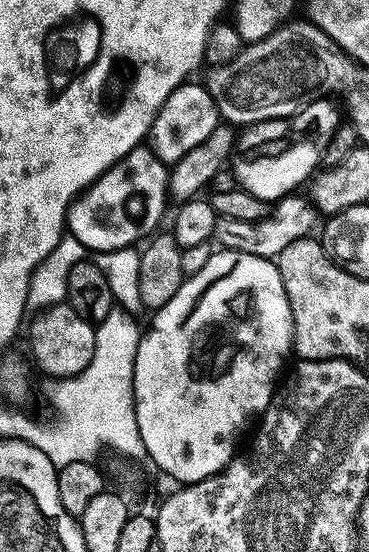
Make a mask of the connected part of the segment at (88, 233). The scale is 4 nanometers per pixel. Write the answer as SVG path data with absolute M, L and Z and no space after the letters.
M138 147L128 155L119 158L114 165L103 171L90 182L67 210L68 230L91 251L132 246L137 237L137 225L129 214L129 201L145 197L145 225L149 229L158 228L157 220L165 209L170 170L166 162L159 160L152 148Z

